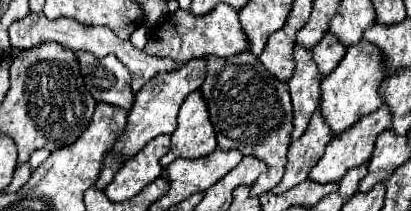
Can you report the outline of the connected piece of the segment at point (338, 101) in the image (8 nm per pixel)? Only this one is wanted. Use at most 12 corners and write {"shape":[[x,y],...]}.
{"shape":[[361,40],[321,80],[333,136],[381,106],[381,54]]}

